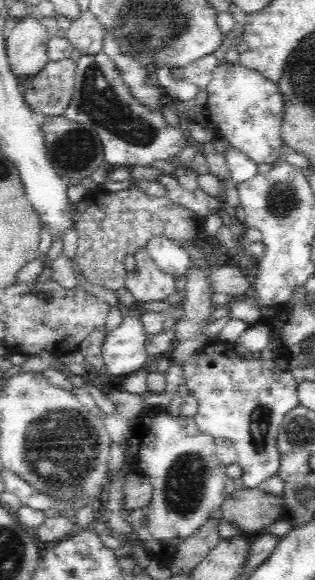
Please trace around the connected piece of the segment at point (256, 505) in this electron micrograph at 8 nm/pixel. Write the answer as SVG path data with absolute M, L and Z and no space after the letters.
M244 485L223 501L225 521L244 532L260 532L280 519L284 509L282 499L266 495L259 487Z

